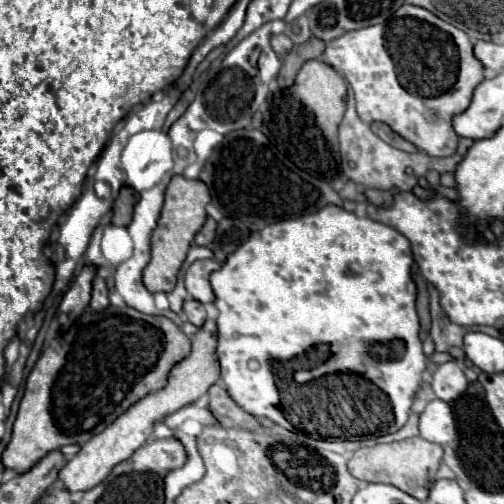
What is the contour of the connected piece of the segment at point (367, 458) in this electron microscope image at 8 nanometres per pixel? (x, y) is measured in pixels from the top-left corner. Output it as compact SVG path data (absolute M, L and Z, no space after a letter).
M409 437L395 443L383 443L373 447L359 449L353 459L349 461L349 471L353 477L369 481L369 483L391 483L399 487L401 491L425 501L429 495L429 489L435 481L435 473L439 469L439 463L443 459L443 447L429 443L421 437Z

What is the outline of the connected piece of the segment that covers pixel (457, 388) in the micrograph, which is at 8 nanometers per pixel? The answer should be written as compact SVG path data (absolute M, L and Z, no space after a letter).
M447 361L447 363L439 365L435 369L435 373L431 375L431 387L433 387L435 395L447 403L451 403L459 395L463 395L467 385L469 385L469 381L463 373L461 363L457 363L457 361Z

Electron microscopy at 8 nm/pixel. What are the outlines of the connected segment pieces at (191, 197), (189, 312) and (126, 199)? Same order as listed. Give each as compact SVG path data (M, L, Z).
M175 175L165 191L165 205L161 211L161 219L151 237L151 261L143 271L143 283L151 293L173 291L175 279L185 255L193 243L195 233L203 227L207 215L205 205L211 201L211 193L207 185L199 179L185 179L183 175Z
M187 299L183 303L183 311L187 315L187 319L195 325L195 327L201 327L203 321L205 321L205 305L201 305L199 301L193 301L193 299Z
M123 187L115 205L113 205L113 217L111 217L111 223L113 225L121 225L121 227L127 227L133 219L133 207L135 203L139 201L139 195L137 191L129 189L129 187Z

